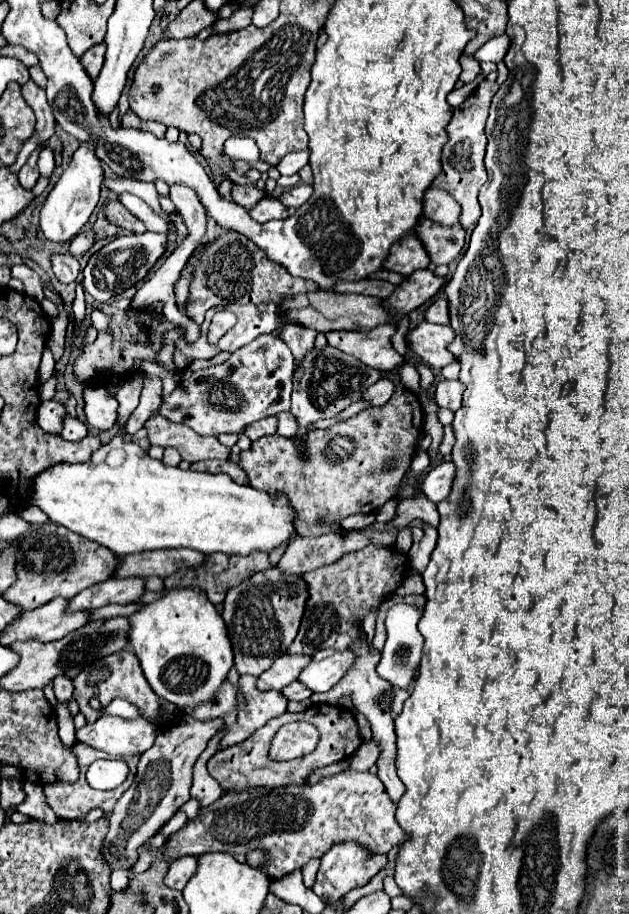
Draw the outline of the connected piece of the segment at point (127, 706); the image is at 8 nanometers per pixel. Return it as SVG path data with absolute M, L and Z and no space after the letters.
M116 698L110 705L106 705L102 709L102 715L116 715L116 717L120 715L122 719L140 719L142 717L140 711L133 704L120 698Z

